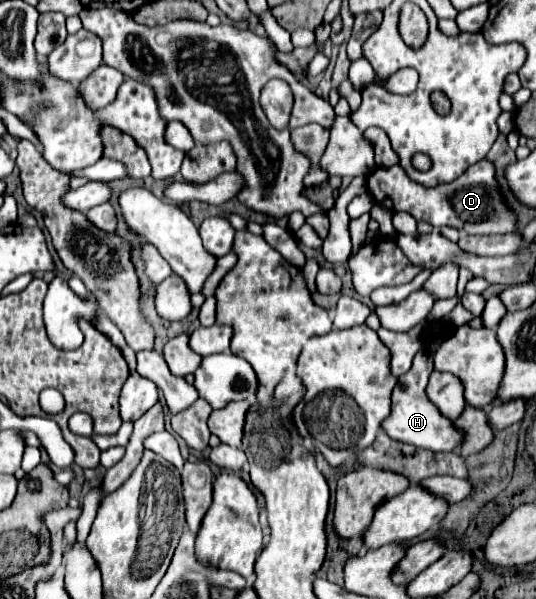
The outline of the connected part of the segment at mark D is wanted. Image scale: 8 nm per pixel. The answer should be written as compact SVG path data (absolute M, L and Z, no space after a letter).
M483 159L477 165L471 165L457 181L449 185L439 185L435 189L425 189L415 181L405 177L405 171L399 165L393 167L377 167L367 177L367 191L375 199L375 203L391 209L391 211L407 211L417 221L427 221L433 227L451 225L469 235L489 235L489 233L509 233L515 229L515 215L507 209L497 181L493 163Z

